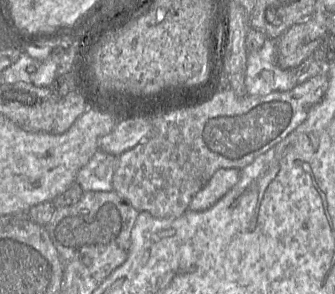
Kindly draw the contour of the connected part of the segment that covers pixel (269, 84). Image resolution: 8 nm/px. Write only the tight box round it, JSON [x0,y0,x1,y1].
[245,38,296,96]

